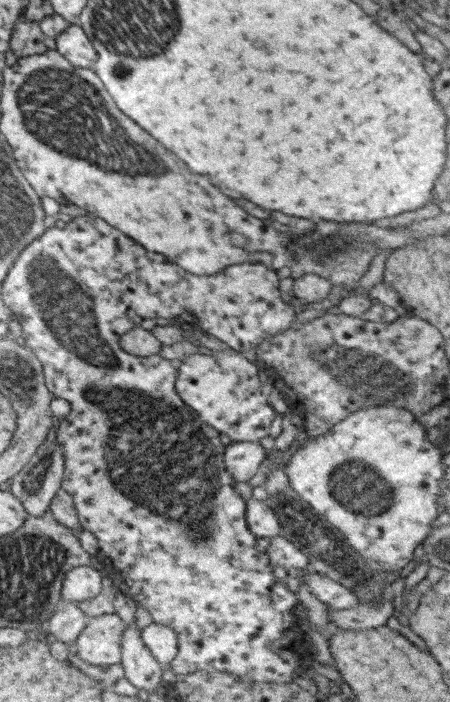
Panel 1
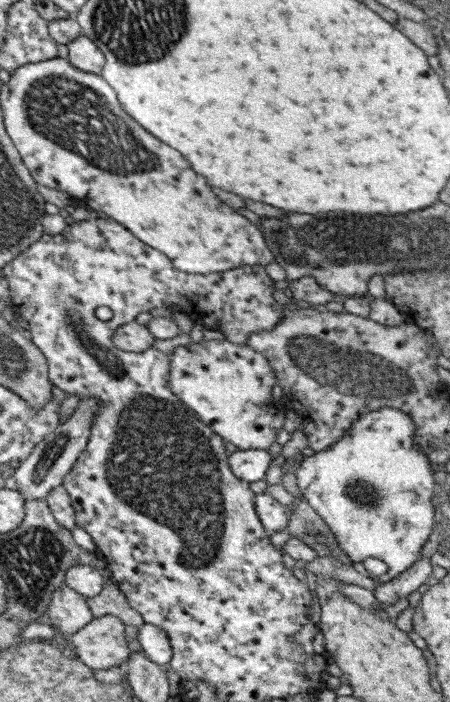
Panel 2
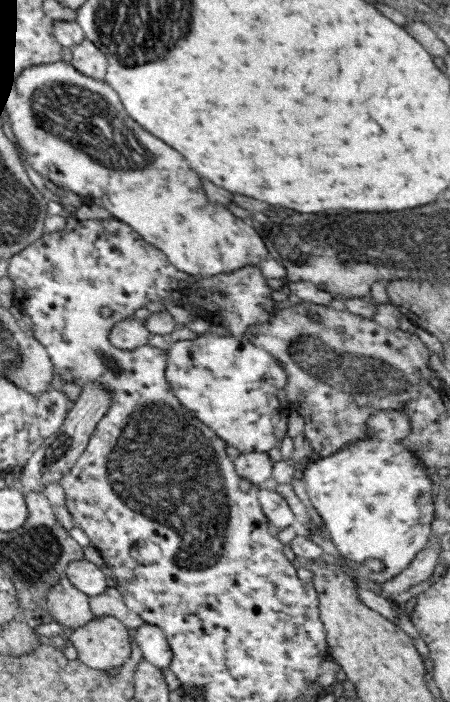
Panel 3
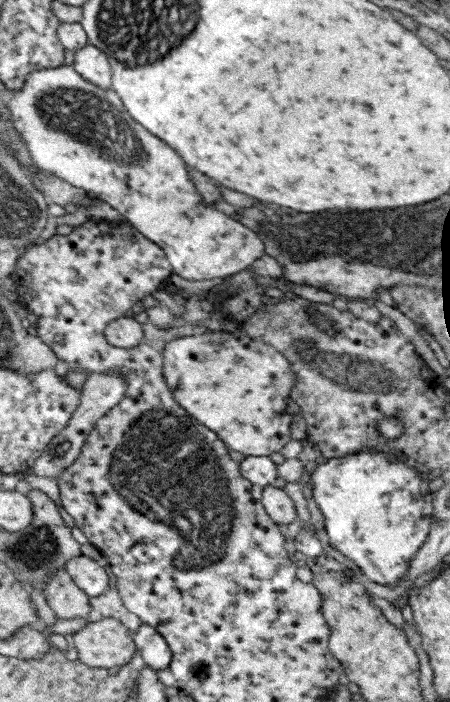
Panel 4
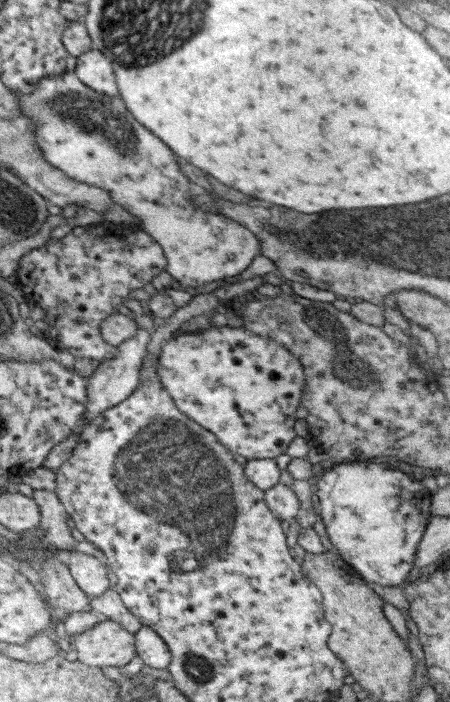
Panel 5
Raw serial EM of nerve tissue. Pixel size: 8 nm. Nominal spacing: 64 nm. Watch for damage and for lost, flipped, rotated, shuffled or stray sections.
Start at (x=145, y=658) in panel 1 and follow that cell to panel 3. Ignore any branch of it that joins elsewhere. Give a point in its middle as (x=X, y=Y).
(x=150, y=692)

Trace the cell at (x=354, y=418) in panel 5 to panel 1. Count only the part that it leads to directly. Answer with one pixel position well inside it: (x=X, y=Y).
(x=330, y=368)

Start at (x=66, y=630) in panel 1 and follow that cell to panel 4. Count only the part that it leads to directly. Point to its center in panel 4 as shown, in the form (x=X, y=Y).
(x=65, y=599)

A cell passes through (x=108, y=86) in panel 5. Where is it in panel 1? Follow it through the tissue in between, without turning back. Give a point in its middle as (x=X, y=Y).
(x=72, y=44)

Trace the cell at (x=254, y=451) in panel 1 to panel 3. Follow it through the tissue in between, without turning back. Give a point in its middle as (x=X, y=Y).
(x=255, y=468)

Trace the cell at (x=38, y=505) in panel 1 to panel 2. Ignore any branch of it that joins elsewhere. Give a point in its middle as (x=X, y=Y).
(x=40, y=472)

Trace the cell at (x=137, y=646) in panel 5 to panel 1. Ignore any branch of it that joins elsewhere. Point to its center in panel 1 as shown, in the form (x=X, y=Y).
(x=162, y=642)

